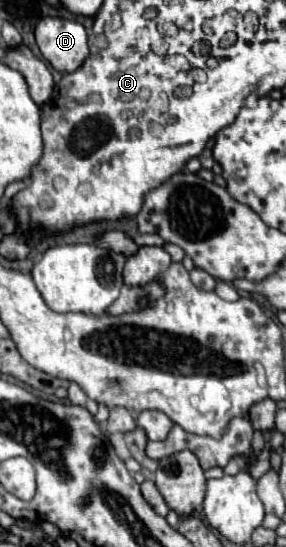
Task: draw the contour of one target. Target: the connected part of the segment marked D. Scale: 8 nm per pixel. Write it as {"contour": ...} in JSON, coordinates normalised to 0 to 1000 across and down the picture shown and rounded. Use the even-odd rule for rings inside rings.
{"contour":[[[161,29],[119,51],[119,66],[147,102],[203,132],[259,132],[308,102],[308,66],[266,37]]]}

